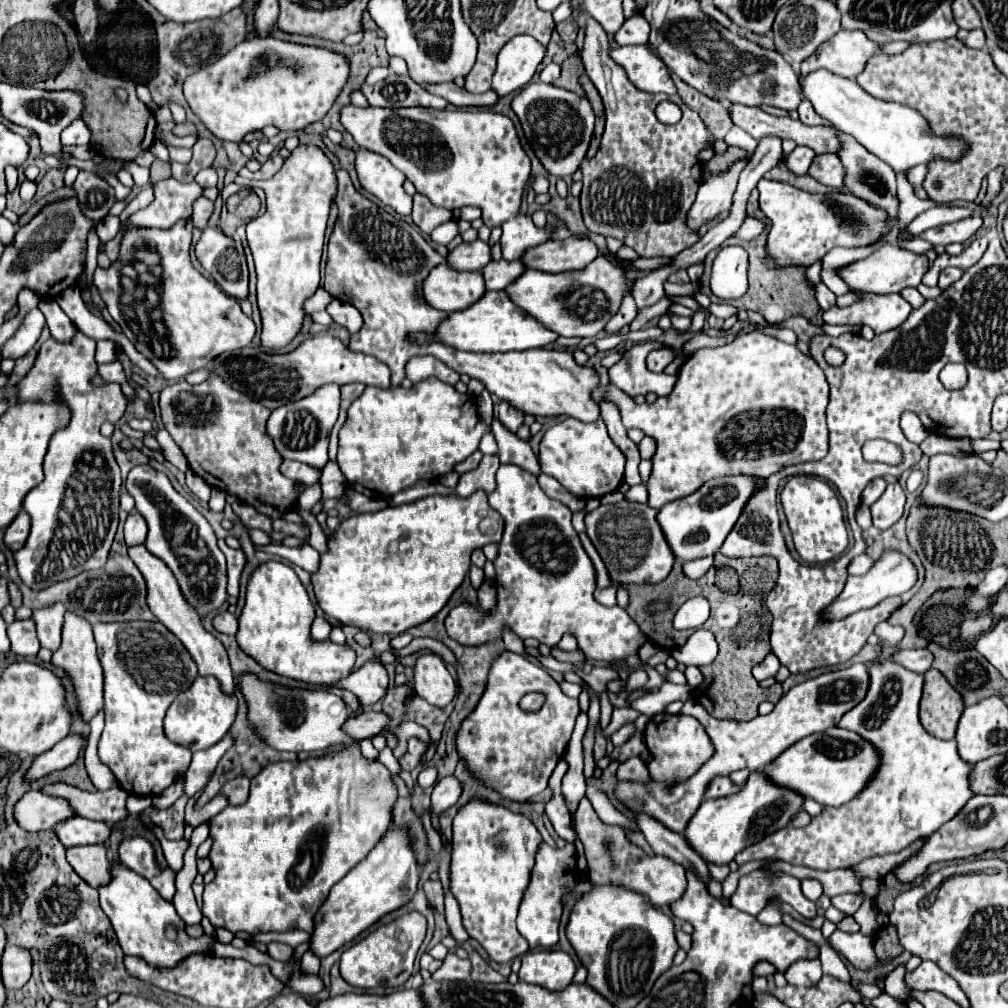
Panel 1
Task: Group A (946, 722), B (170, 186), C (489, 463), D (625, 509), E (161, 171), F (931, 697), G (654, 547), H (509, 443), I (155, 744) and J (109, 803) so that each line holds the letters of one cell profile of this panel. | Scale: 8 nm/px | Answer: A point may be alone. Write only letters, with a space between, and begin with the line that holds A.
A F
B
C
D G
E
H
I
J

